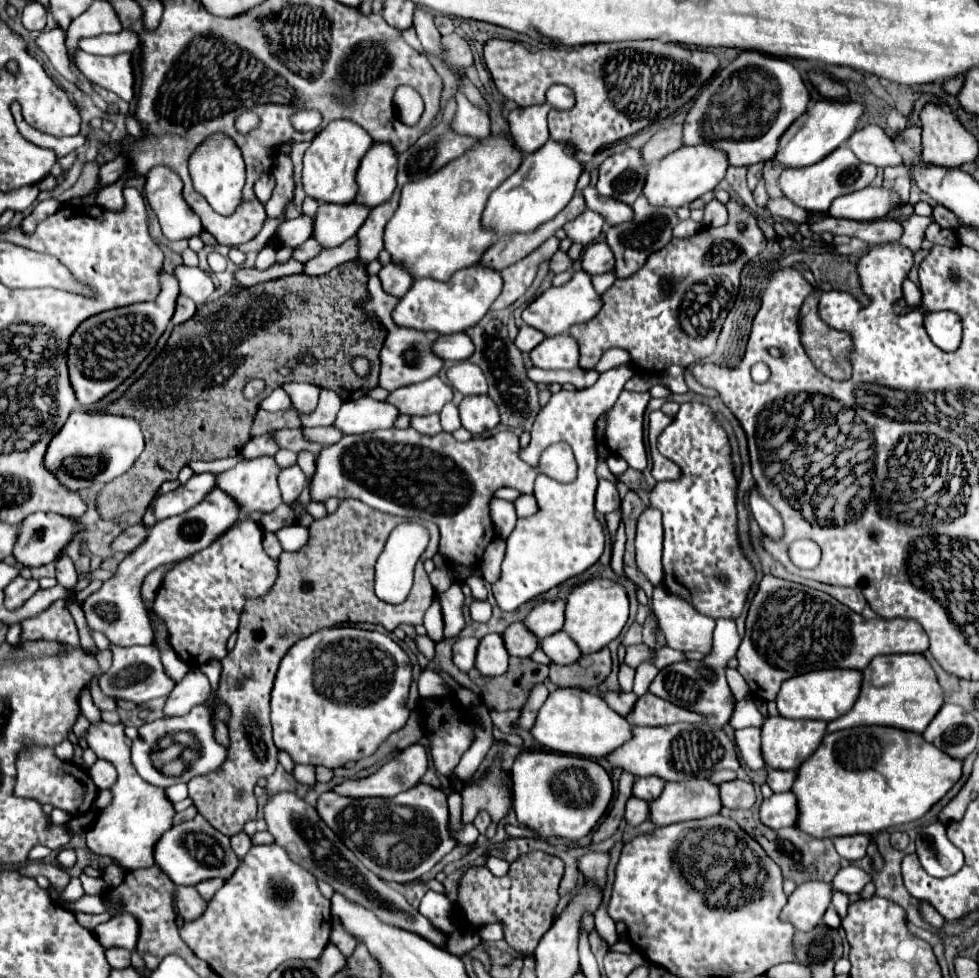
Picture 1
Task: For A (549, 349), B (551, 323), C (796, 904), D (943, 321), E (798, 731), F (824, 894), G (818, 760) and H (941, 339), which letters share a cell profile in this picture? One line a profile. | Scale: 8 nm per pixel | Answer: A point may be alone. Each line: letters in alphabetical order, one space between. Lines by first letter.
A
B
C F
D H
E
G

